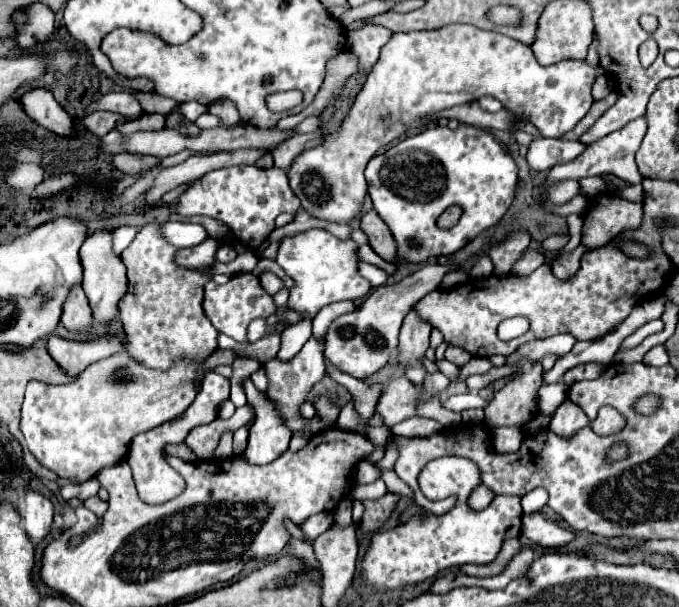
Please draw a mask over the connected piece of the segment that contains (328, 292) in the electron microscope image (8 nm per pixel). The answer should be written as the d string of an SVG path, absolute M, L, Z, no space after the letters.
M308 229L280 239L276 263L292 277L294 287L290 289L288 309L298 311L304 317L314 317L324 305L344 299L360 299L368 293L370 283L358 275L356 243L340 241L324 229Z

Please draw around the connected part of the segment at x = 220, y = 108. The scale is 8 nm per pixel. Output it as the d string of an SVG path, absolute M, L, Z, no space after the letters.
M226 99L210 104L208 111L220 119L220 127L229 128L237 125L240 116L235 105Z

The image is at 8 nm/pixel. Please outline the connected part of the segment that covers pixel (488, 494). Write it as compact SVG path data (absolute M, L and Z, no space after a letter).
M480 485L472 491L468 499L468 505L475 511L481 511L492 502L494 497L494 492L490 491L486 486Z

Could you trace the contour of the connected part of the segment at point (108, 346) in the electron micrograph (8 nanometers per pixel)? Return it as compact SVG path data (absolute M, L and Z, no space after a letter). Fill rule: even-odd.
M46 337L46 349L50 357L68 373L70 377L76 377L80 371L84 371L94 361L106 359L118 351L122 351L124 343L120 337L100 337L90 341L74 341L64 337Z

